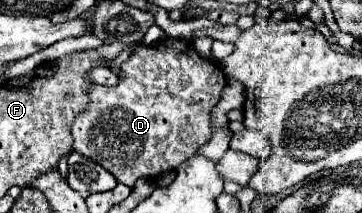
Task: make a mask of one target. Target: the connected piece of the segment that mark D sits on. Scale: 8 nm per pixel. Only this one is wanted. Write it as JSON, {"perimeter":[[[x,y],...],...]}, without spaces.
{"perimeter":[[[173,37],[159,41],[159,45],[139,43],[117,75],[117,85],[91,85],[91,91],[87,91],[89,103],[71,125],[73,149],[111,171],[119,183],[133,187],[139,177],[149,179],[177,169],[179,163],[187,161],[203,143],[207,143],[211,137],[209,111],[221,99],[227,77],[217,63],[201,57],[191,43]]]}

